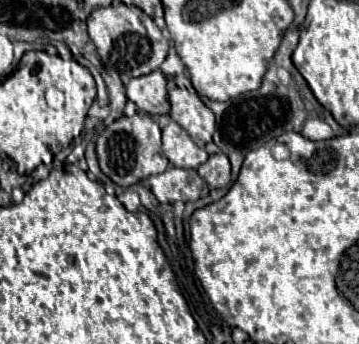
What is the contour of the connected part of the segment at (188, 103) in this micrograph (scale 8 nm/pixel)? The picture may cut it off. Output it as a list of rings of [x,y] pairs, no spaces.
[[[173,77],[169,83],[169,103],[171,119],[175,119],[199,147],[205,147],[215,131],[215,115],[189,87],[187,77]]]

